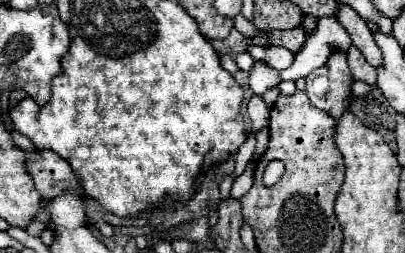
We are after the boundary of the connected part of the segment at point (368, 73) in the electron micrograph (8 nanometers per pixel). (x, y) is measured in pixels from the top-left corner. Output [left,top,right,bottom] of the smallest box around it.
[347,45,377,85]

